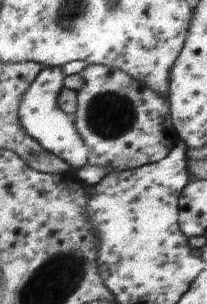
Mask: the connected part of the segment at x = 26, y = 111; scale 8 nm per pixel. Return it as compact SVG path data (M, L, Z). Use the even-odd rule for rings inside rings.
M44 67L38 74L37 80L26 90L18 113L21 115L22 125L27 134L30 134L31 138L46 147L48 151L70 163L71 172L76 174L77 168L89 163L90 151L82 135L78 133L77 123L73 122L66 111L58 105L58 96L65 88L65 80L66 75L62 68Z

